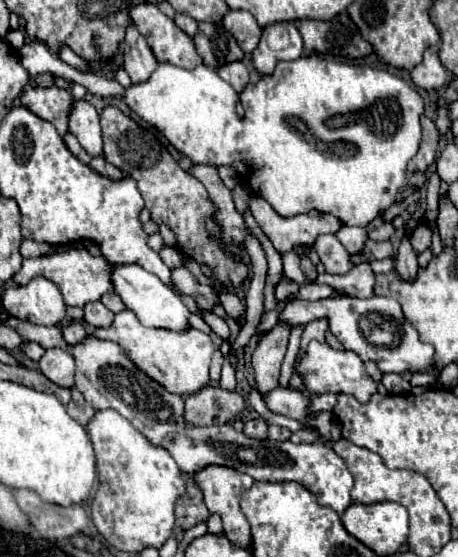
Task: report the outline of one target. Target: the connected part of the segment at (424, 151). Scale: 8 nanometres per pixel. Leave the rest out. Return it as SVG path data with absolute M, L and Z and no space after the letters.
M426 116L420 118L420 124L422 124L422 142L420 142L418 154L416 154L414 160L412 160L412 166L414 166L414 170L418 170L418 172L426 172L426 168L428 168L428 166L434 162L434 158L436 158L436 148L438 148L440 136L438 136L438 130L436 130L434 122L428 120Z

